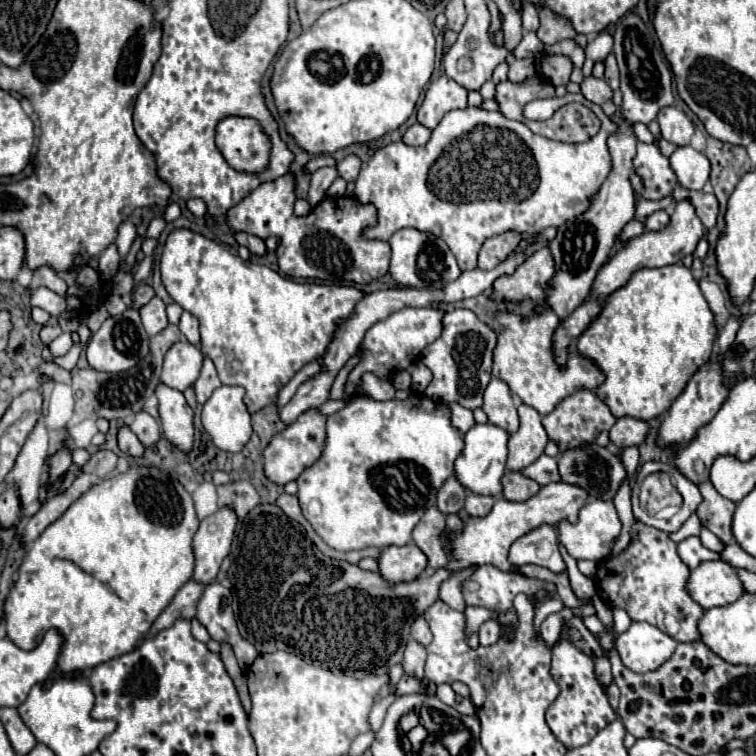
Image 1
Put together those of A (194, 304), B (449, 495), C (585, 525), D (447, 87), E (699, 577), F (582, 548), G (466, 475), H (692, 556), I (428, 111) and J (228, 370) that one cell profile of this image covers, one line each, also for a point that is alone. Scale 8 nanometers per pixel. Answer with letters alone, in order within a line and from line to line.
A J
B
C F
D I
E
G
H

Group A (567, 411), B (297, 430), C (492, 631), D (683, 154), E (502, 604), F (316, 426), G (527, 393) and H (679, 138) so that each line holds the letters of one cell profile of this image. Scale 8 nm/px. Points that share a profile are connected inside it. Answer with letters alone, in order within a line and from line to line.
A
B F
C
D
E
G
H

